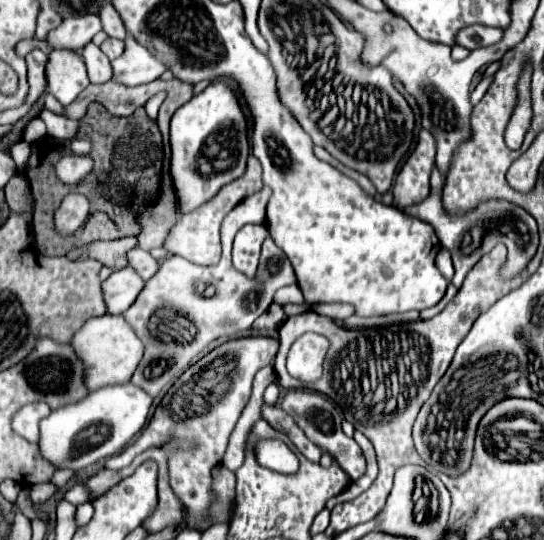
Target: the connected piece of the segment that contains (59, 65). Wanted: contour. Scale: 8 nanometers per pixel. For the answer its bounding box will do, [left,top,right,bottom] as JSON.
[47,49,89,105]

